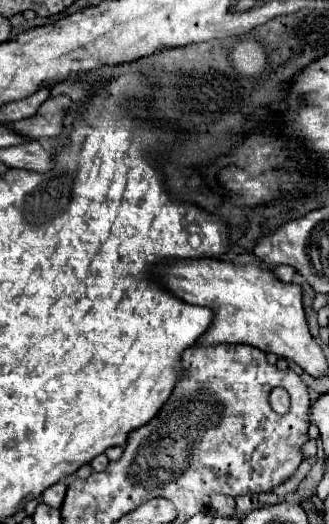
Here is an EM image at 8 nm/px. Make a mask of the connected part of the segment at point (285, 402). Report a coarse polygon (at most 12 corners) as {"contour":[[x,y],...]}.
{"contour":[[277,387],[271,391],[271,407],[279,415],[289,411],[289,395]]}

